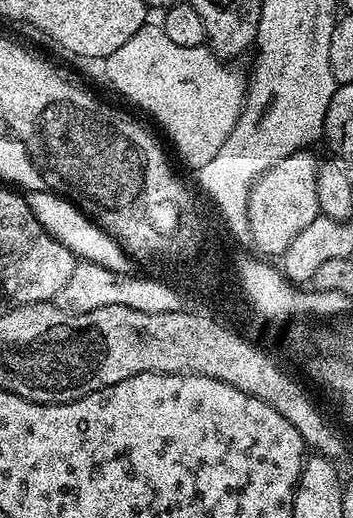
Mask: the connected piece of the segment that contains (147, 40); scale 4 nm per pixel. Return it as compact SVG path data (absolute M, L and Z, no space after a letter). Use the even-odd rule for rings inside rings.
M144 25L121 49L105 60L107 79L147 115L163 126L179 155L192 169L209 165L237 125L247 97L245 75L224 61L210 46L185 49L165 37L162 26Z

